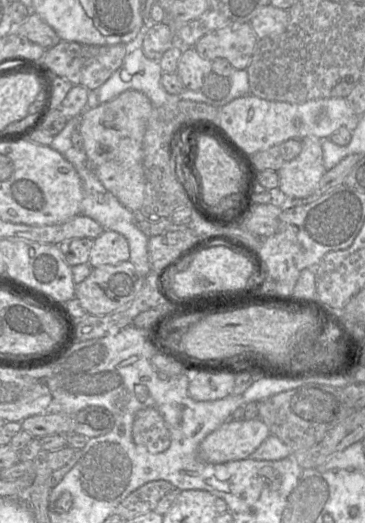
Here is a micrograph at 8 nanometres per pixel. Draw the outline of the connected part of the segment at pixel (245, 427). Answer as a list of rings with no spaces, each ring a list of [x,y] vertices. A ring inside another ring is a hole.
[[[259,418],[228,420],[201,442],[199,457],[212,464],[246,459],[269,435],[269,428]]]

